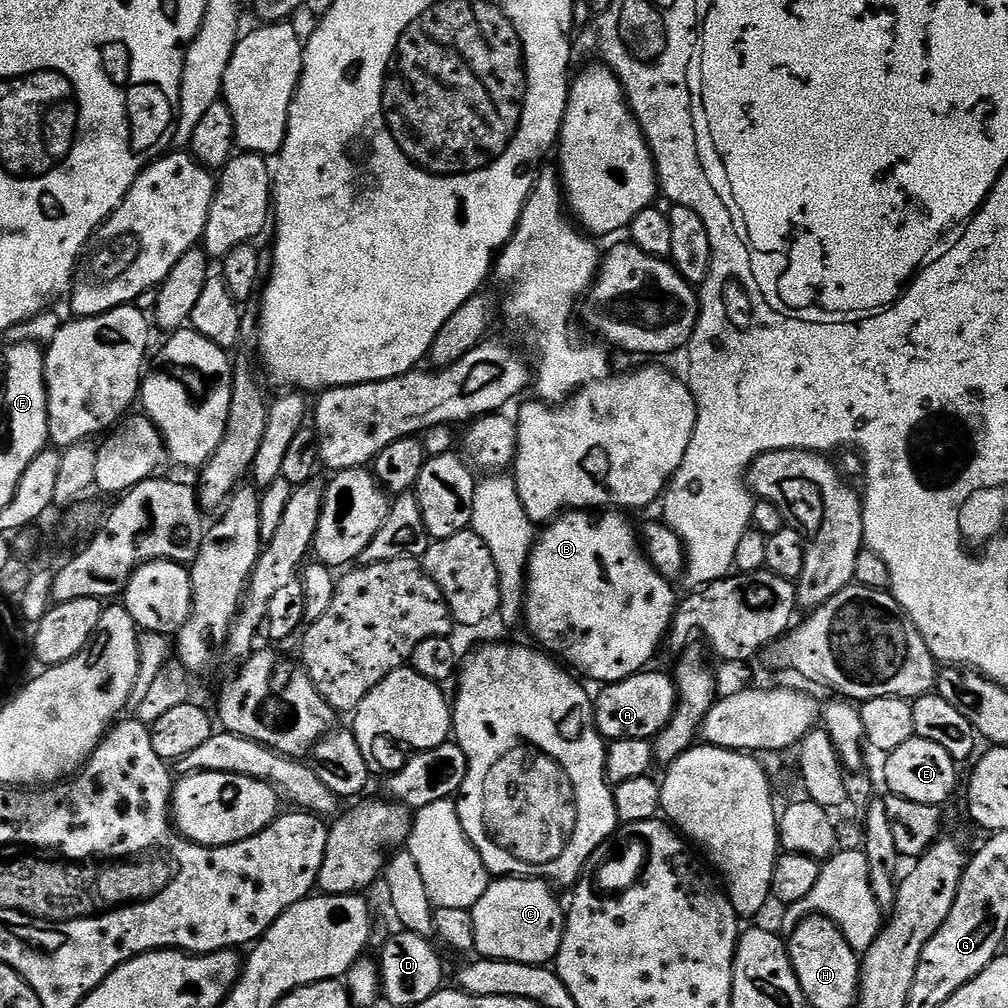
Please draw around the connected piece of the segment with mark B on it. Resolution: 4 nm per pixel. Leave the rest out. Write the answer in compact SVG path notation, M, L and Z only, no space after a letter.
M569 510L556 517L537 535L532 553L526 565L526 591L524 593L524 615L522 617L523 627L528 627L528 632L537 640L545 653L551 654L557 661L563 662L569 669L575 670L581 677L589 676L592 680L600 680L601 685L613 684L619 680L625 680L635 674L635 672L645 671L648 664L656 656L660 644L665 643L670 629L674 624L674 617L678 607L678 595L673 585L649 562L644 555L641 537L632 529L632 524L627 520L627 515L616 510L608 510L603 514L593 514L588 510Z

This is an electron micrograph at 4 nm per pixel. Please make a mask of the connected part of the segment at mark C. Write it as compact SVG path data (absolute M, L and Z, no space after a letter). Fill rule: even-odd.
M512 875L507 878L496 878L491 881L486 890L486 894L482 894L482 898L478 898L478 902L471 908L472 922L474 926L474 942L476 943L475 951L486 960L509 960L510 962L522 962L523 964L547 965L549 962L555 961L558 950L562 946L562 938L564 937L564 922L566 919L565 909L560 908L560 900L555 896L553 885L547 879L541 880L524 880L519 875Z

